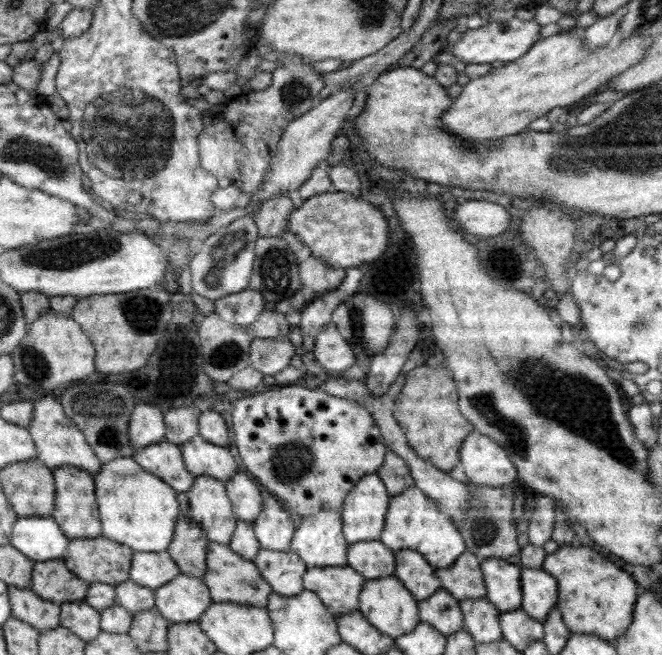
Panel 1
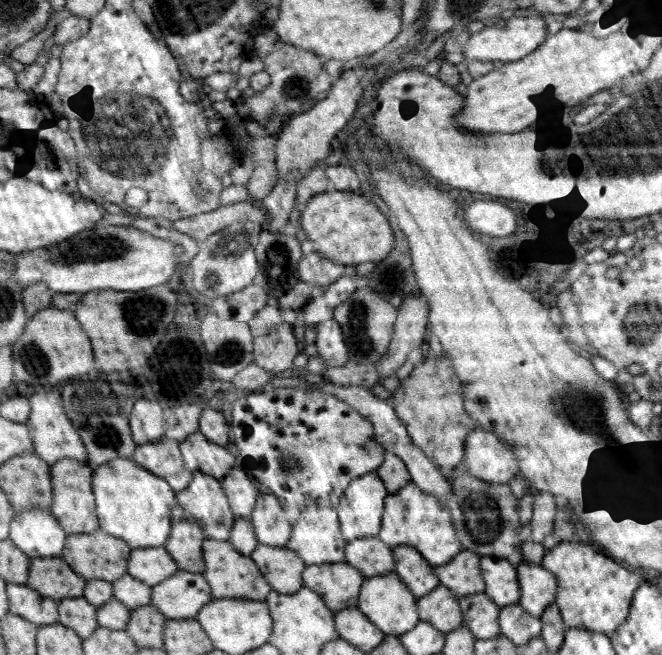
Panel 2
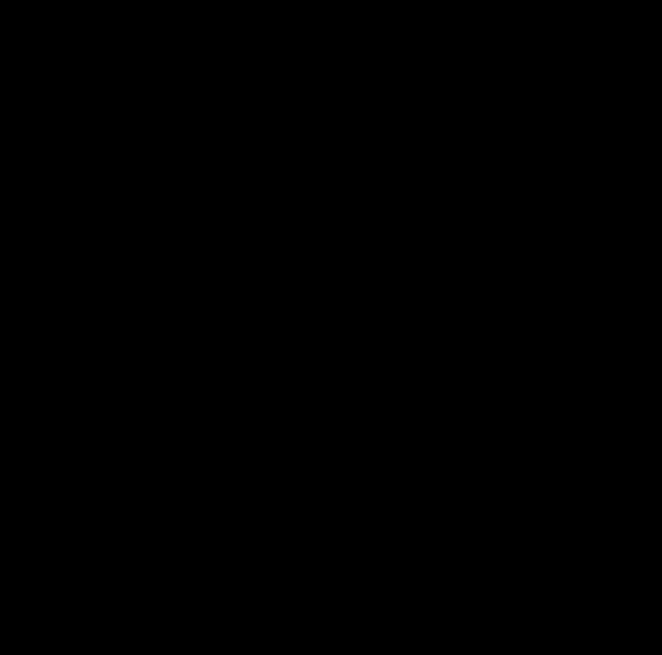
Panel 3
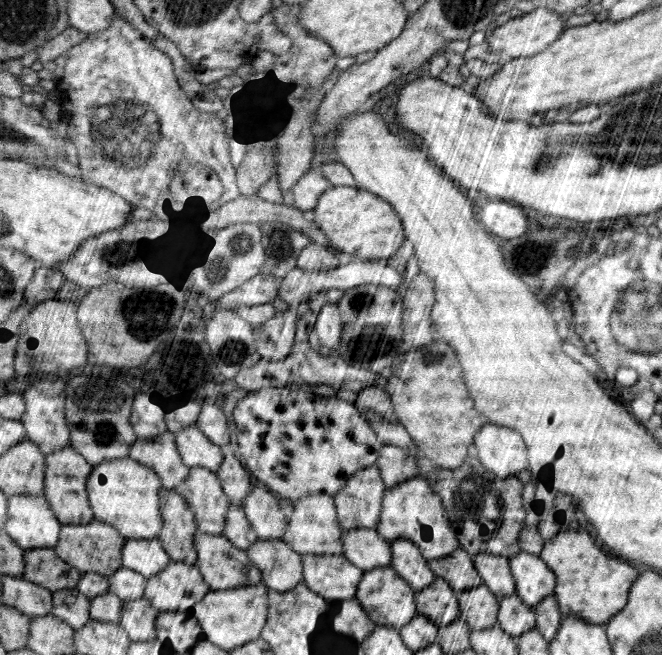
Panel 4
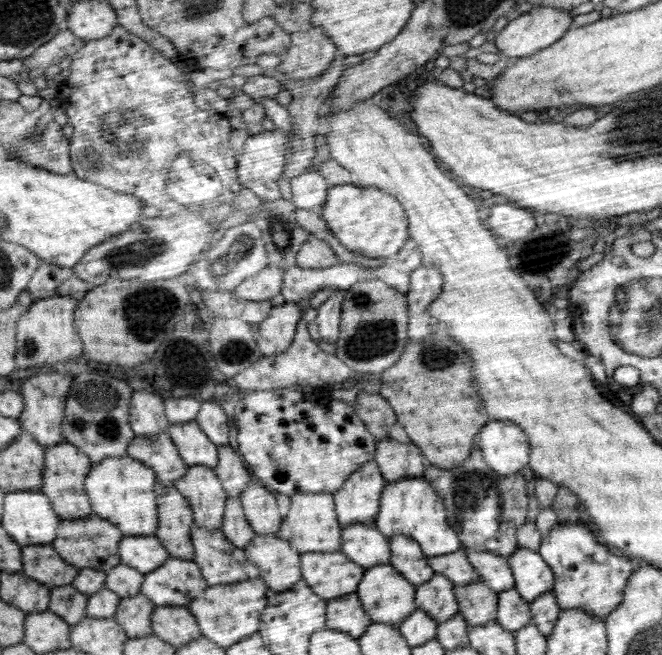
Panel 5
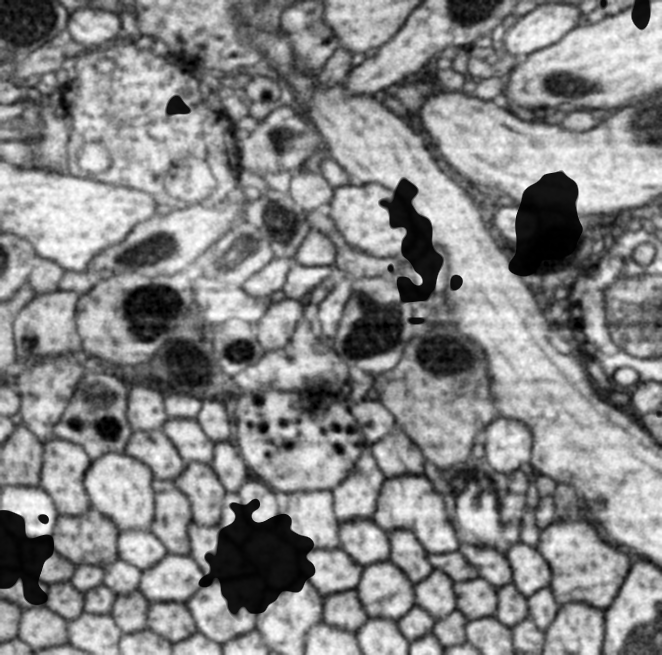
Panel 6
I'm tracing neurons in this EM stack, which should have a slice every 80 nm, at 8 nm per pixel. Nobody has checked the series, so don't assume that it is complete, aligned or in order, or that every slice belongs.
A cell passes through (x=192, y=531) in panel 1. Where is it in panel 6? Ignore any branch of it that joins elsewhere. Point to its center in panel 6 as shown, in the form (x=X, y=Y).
(x=174, y=511)

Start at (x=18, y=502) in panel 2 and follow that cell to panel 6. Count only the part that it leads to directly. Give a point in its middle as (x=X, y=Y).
(x=18, y=462)

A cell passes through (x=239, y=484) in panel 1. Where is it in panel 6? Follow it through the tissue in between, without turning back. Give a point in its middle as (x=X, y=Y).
(x=232, y=471)

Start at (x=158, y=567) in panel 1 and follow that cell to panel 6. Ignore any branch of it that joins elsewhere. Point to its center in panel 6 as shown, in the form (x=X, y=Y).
(x=141, y=548)

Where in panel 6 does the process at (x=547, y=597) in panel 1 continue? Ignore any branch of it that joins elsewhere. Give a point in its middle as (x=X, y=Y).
(x=531, y=571)

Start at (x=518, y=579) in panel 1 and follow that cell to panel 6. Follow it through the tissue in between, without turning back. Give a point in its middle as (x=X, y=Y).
(x=495, y=567)

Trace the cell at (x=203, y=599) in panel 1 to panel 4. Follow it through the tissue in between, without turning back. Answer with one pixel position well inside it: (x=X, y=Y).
(x=179, y=587)

